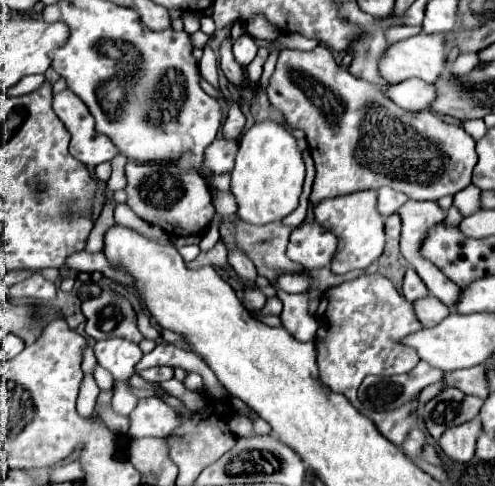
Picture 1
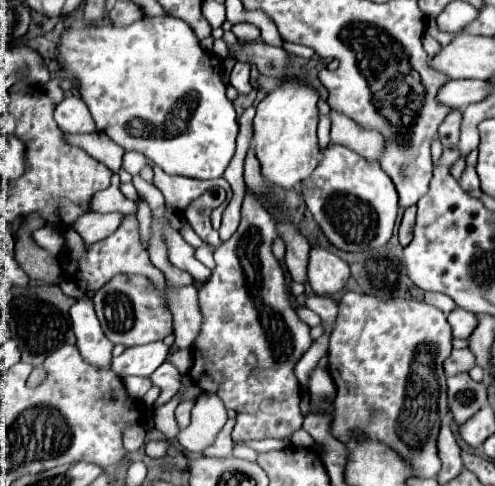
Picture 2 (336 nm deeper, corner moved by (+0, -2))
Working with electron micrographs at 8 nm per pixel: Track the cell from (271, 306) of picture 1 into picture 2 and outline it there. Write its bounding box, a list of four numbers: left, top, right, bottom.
[317,115,329,151]

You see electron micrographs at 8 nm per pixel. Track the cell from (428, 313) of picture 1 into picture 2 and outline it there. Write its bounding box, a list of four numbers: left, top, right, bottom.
[447,307,477,339]

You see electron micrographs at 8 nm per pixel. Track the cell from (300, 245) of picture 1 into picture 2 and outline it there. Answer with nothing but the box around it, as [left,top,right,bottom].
[307,247,349,295]

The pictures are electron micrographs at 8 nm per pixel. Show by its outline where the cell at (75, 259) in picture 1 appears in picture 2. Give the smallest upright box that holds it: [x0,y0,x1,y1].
[187,191,313,441]

